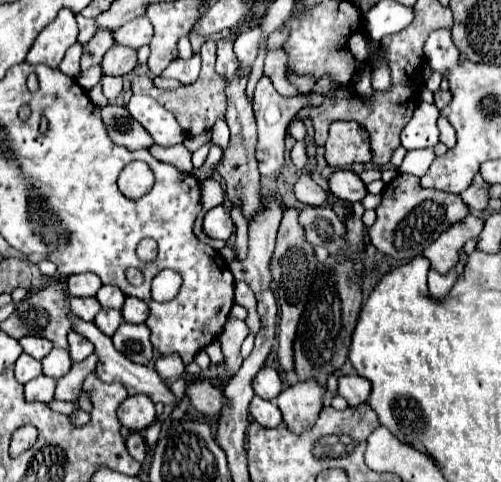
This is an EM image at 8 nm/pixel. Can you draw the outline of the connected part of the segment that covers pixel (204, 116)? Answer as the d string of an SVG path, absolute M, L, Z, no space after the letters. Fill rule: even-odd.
M205 42L201 48L202 66L199 77L195 84L191 86L181 86L181 90L173 90L173 92L163 92L159 90L153 80L149 76L135 76L133 78L133 94L145 94L155 98L165 110L173 112L173 116L177 118L179 126L183 128L185 134L189 136L197 136L209 128L213 128L217 118L225 116L225 78L221 78L215 72L215 44L213 42ZM209 46L213 46L213 50L209 50Z

